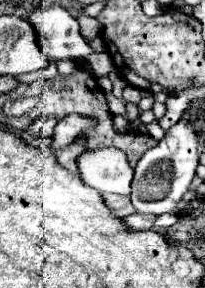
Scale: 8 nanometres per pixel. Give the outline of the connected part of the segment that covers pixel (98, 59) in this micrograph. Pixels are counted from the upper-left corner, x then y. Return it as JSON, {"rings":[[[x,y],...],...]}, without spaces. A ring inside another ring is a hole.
{"rings":[[[107,52],[101,54],[91,54],[85,58],[85,68],[93,74],[93,76],[107,76],[109,72],[115,70],[115,64],[111,60],[111,56]]]}

